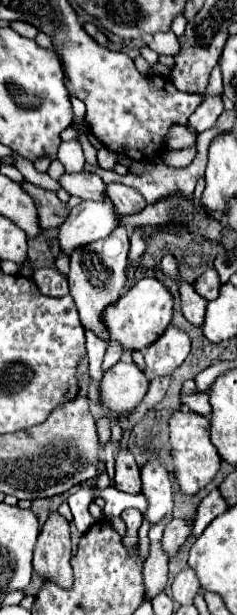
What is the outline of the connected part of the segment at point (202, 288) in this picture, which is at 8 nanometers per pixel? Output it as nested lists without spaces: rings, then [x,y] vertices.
[[[209,269],[209,271],[205,271],[193,285],[195,285],[195,291],[197,291],[203,299],[213,301],[213,299],[217,299],[217,295],[219,295],[221,281],[219,281],[219,277],[217,277],[217,271],[215,271],[215,269]]]

